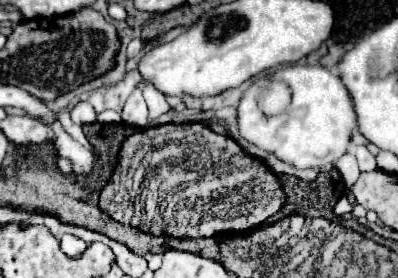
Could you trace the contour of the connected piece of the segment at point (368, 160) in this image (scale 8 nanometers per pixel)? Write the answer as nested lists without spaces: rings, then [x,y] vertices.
[[[357,146],[357,148],[355,148],[355,156],[357,156],[359,168],[361,168],[363,172],[371,172],[371,170],[377,168],[377,164],[375,164],[375,156],[373,156],[365,146]]]

